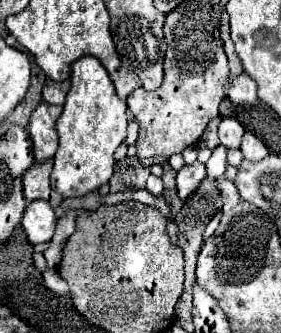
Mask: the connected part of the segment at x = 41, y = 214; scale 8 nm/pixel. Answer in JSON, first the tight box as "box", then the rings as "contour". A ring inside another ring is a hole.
{"box":[21,200,57,244],"contour":[[[35,200],[35,202],[29,202],[29,206],[25,208],[21,226],[31,244],[41,244],[53,238],[55,222],[57,218],[55,218],[53,208],[43,200]]]}

